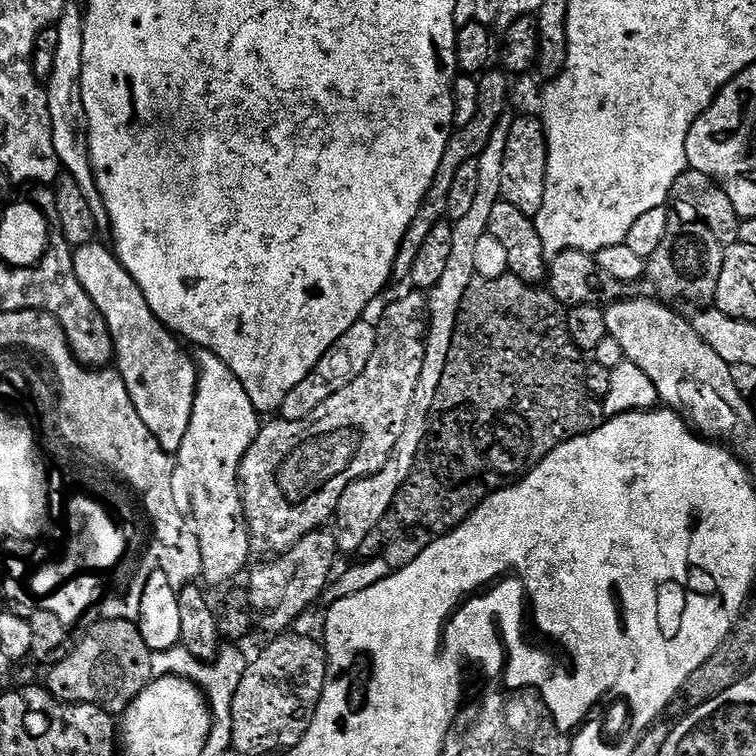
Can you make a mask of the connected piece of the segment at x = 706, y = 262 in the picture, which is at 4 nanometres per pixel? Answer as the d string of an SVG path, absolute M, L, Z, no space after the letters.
M691 170L681 174L672 187L666 238L662 238L658 250L654 250L654 254L646 260L646 280L647 283L652 283L653 290L657 292L653 293L664 302L685 300L688 304L700 304L696 306L711 305L716 299L722 262L726 262L726 254L738 243L736 235L740 229L740 221L741 217L737 216L730 198L717 186L715 180Z

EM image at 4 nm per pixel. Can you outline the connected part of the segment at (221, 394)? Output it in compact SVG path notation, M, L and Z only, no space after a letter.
M200 350L194 359L198 373L196 397L186 438L182 438L178 464L190 472L193 487L190 515L196 519L194 533L201 544L203 579L224 584L249 567L248 555L254 547L240 497L240 463L260 433L262 416L254 402L250 402L246 386L238 382L234 370L222 358Z

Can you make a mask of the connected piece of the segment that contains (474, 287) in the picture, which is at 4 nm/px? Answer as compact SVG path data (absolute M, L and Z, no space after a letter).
M511 274L502 278L482 278L476 276L466 286L466 294L462 298L462 306L458 310L458 322L454 330L454 338L450 346L450 358L446 358L446 370L442 373L442 382L438 386L438 394L434 398L432 416L428 420L428 433L418 450L418 458L414 462L414 470L410 470L410 476L398 490L390 510L382 518L382 522L370 534L366 534L366 542L362 542L359 555L364 558L376 558L383 553L384 545L405 528L425 528L433 534L447 534L460 525L480 503L493 491L499 489L505 482L515 481L538 467L555 448L570 442L579 436L590 434L595 428L604 423L603 403L592 395L591 390L584 381L585 361L582 359L580 347L570 338L568 329L568 313L563 304L554 298L547 287L527 284L522 278Z

